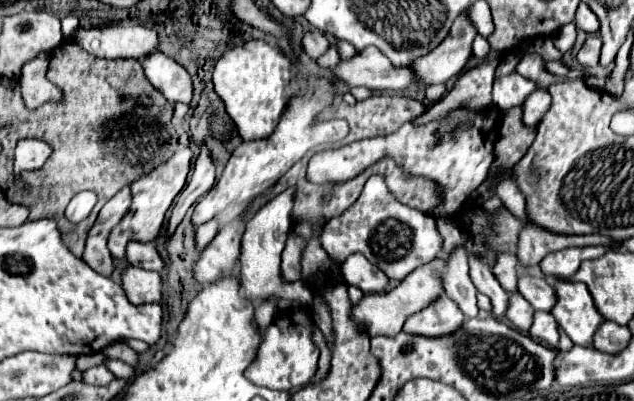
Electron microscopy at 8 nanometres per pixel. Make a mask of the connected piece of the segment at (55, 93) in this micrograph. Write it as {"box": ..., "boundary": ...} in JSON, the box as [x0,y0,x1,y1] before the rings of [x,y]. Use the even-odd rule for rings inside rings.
{"box":[21,53,63,109],"boundary":[[[51,53],[37,55],[35,59],[27,61],[21,69],[21,91],[23,91],[23,101],[27,109],[37,109],[47,101],[53,99],[63,99],[63,91],[55,87],[55,83],[47,81],[47,65],[49,65]]]}

